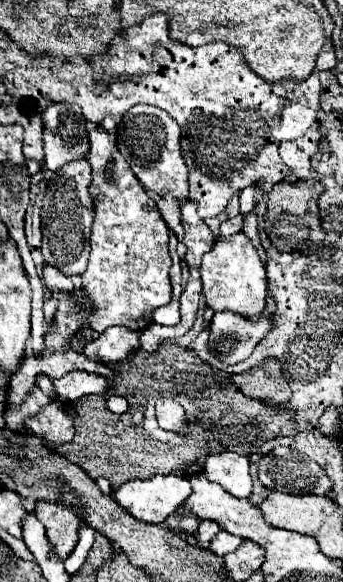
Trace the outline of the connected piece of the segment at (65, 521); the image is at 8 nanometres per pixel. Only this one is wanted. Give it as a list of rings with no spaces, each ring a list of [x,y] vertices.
[[[66,484],[66,490],[56,502],[38,502],[36,516],[46,528],[46,538],[54,554],[66,560],[78,544],[78,530],[84,524],[84,508],[72,488]]]

